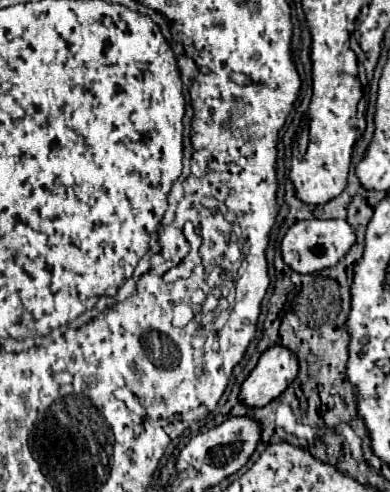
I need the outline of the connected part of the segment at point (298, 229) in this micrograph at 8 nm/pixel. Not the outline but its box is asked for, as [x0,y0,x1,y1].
[281,219,355,273]

